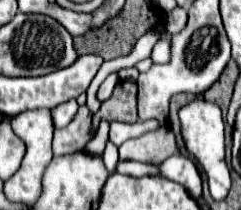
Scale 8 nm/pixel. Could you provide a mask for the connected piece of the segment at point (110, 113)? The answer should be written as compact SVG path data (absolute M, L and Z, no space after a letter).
M120 80L112 97L102 103L98 113L92 115L92 133L98 131L98 125L102 119L106 119L108 123L112 123L112 121L136 123L138 121L136 93L138 93L138 85L134 81Z

